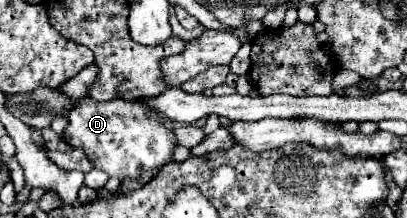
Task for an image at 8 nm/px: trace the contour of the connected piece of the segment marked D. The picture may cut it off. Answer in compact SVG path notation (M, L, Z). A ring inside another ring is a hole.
M92 97L80 99L70 111L68 127L62 137L70 147L82 147L96 169L102 169L108 177L118 177L120 181L138 181L146 171L162 169L166 163L172 161L172 153L178 147L174 131L160 121L158 113L154 113L154 109L146 101L126 101L122 97L114 97L110 101L94 101Z

